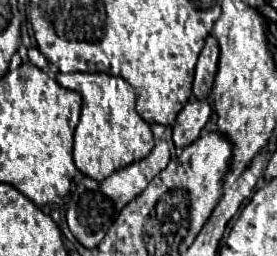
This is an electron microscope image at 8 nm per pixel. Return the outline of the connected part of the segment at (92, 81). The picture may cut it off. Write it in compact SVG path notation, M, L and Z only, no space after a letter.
M71 72L59 74L57 80L61 86L79 86L83 94L81 122L75 130L73 144L73 162L83 176L101 182L117 168L145 158L157 146L159 140L135 112L133 88L121 76L107 72Z

